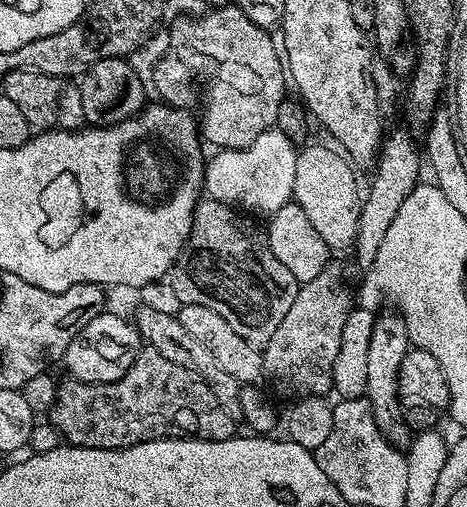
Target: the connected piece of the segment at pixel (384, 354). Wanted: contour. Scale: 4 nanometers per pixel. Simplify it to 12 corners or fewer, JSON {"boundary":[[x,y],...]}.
{"boundary":[[401,314],[377,316],[367,349],[365,398],[392,446],[412,431],[398,370],[411,350]]}

